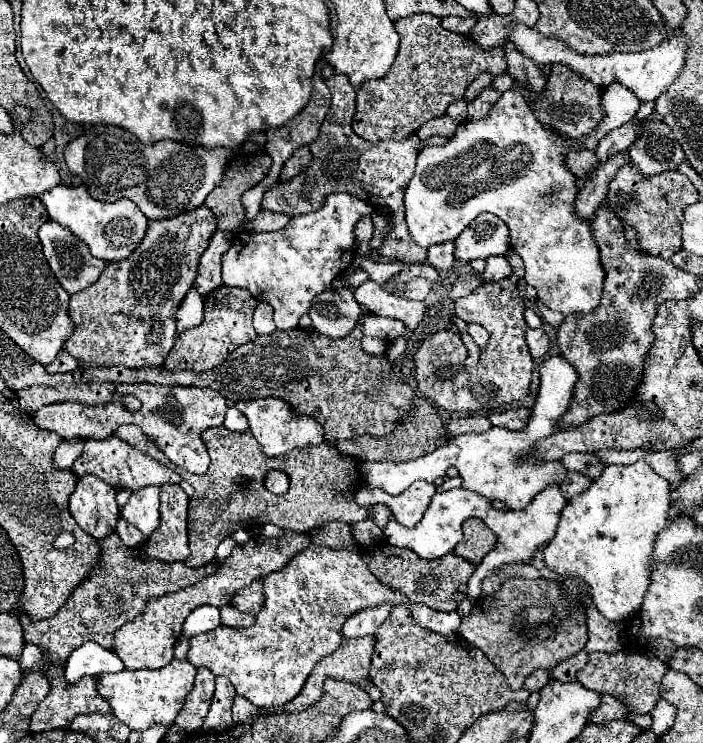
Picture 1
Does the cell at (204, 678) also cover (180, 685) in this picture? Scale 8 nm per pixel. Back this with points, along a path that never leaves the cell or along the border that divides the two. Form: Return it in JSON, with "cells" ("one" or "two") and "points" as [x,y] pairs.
{"cells":"two","points":[[174,724],[175,717],[177,717],[177,713],[179,713],[185,702],[185,697],[193,688],[196,668]]}

